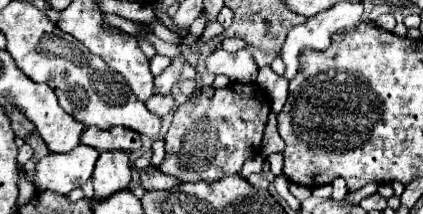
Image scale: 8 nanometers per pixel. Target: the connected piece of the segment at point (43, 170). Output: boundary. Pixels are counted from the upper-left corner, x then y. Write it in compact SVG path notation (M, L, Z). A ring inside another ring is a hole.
M78 144L66 154L48 154L36 164L34 186L56 194L68 194L92 176L96 160L98 150L84 144Z

